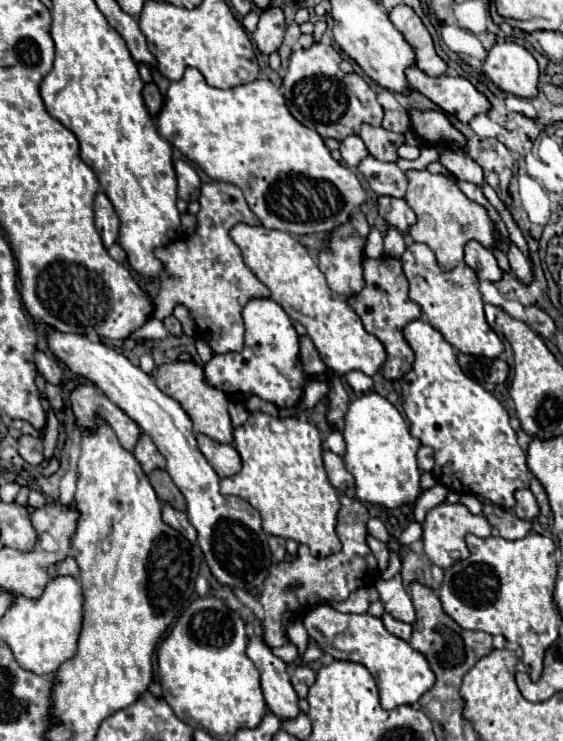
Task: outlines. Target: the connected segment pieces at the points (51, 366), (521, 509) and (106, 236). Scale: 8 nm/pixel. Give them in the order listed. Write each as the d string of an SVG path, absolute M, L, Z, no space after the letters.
M37 352L35 354L35 366L37 366L37 370L43 374L43 378L47 382L51 382L51 384L59 384L61 382L63 370L61 370L59 362L53 356L49 356L47 352Z
M523 488L523 490L517 490L515 492L515 500L517 500L517 506L515 506L515 514L519 518L525 518L525 520L533 520L539 516L539 506L537 506L537 500L533 496L533 492L529 488Z
M99 192L95 198L95 226L103 238L105 248L111 248L119 234L119 216L103 192Z

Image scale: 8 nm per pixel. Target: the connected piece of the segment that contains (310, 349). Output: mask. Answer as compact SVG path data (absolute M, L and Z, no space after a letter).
M305 334L299 338L299 342L301 342L301 362L303 362L305 372L309 376L317 376L317 374L327 372L327 366L323 364L323 360L321 360L315 344L311 342L311 338Z

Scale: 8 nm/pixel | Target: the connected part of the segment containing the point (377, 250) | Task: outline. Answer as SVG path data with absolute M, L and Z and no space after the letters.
M371 227L370 233L366 238L364 254L367 258L377 259L384 254L383 236L375 227Z

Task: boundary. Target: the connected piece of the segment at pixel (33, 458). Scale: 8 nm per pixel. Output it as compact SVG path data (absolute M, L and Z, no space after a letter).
M23 434L17 442L17 452L31 466L39 466L43 462L43 440Z

